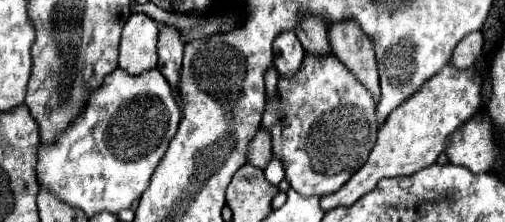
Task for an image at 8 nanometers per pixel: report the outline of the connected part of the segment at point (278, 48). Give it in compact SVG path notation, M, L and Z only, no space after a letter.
M292 31L282 33L274 41L274 65L280 77L294 77L304 61L304 49Z

